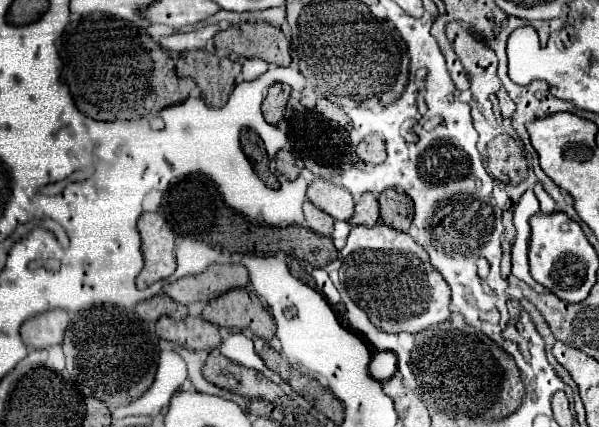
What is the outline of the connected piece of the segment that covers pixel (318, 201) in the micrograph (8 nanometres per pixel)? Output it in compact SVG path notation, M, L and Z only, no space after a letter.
M316 179L314 183L310 183L306 197L320 207L322 211L326 211L328 215L332 215L334 219L340 221L348 221L354 213L354 199L352 193L346 191L340 185L334 185L326 179Z

